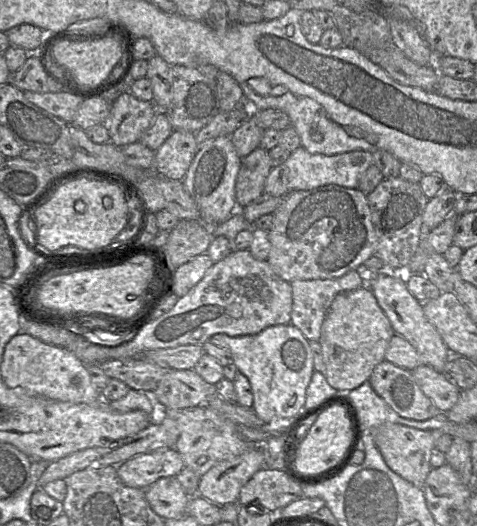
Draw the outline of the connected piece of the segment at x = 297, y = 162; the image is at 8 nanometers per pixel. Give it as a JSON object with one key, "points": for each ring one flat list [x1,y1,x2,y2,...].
{"points":[[301,146,290,153,284,164,288,169,289,191,309,191,329,184,357,189,360,177,373,164,373,156,361,150,330,156,311,154]]}

